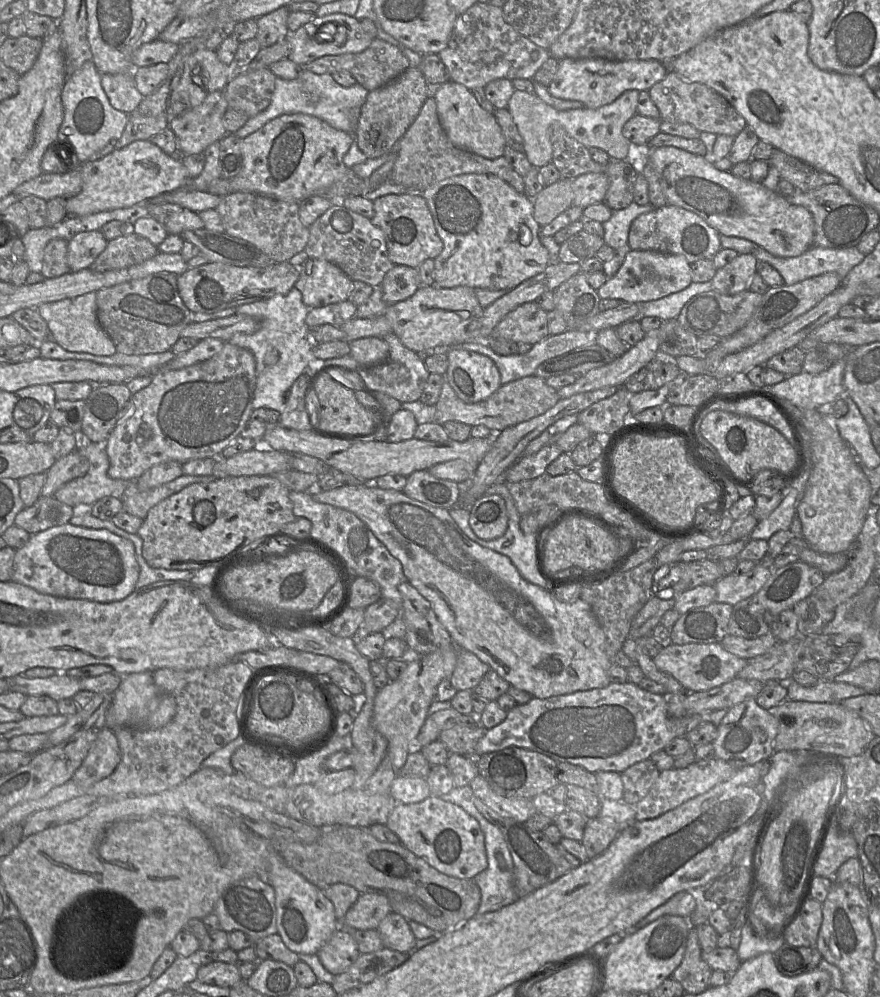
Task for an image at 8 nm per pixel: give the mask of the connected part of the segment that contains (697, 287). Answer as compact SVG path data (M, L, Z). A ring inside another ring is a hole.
M712 281L692 282L685 289L661 299L636 303L639 305L639 313L635 320L640 321L644 317L656 317L661 321L676 320L683 306L692 297L711 290L713 290Z

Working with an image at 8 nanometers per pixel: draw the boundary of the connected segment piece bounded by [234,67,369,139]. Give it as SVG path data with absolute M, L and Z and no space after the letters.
M301 67L296 79L285 80L276 77L270 105L256 116L249 118L234 134L243 139L274 118L284 114L302 113L315 116L333 128L355 136L360 110L368 93L369 91L357 82L350 87L343 87L330 74L315 74Z

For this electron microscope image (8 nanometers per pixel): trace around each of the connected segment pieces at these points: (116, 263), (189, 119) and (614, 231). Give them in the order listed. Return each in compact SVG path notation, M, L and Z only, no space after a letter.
M133 233L109 241L90 268L95 272L128 268L151 259L158 252L158 247L147 238Z
M215 91L199 106L172 118L169 127L177 138L178 156L203 153L210 144L219 142L226 135L223 117L228 108L224 91Z
M634 201L625 209L613 210L611 218L602 223L604 227L604 243L613 249L628 244L629 229L632 222L641 214L653 210L650 203L649 205L639 205Z

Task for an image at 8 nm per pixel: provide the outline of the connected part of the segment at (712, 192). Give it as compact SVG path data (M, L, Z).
M664 146L644 151L645 160L655 169L668 205L675 205L700 216L720 235L744 238L779 257L795 257L813 246L814 219L803 206L792 204L777 191L766 188L762 183L734 176L730 171L718 170L703 156L673 146Z

